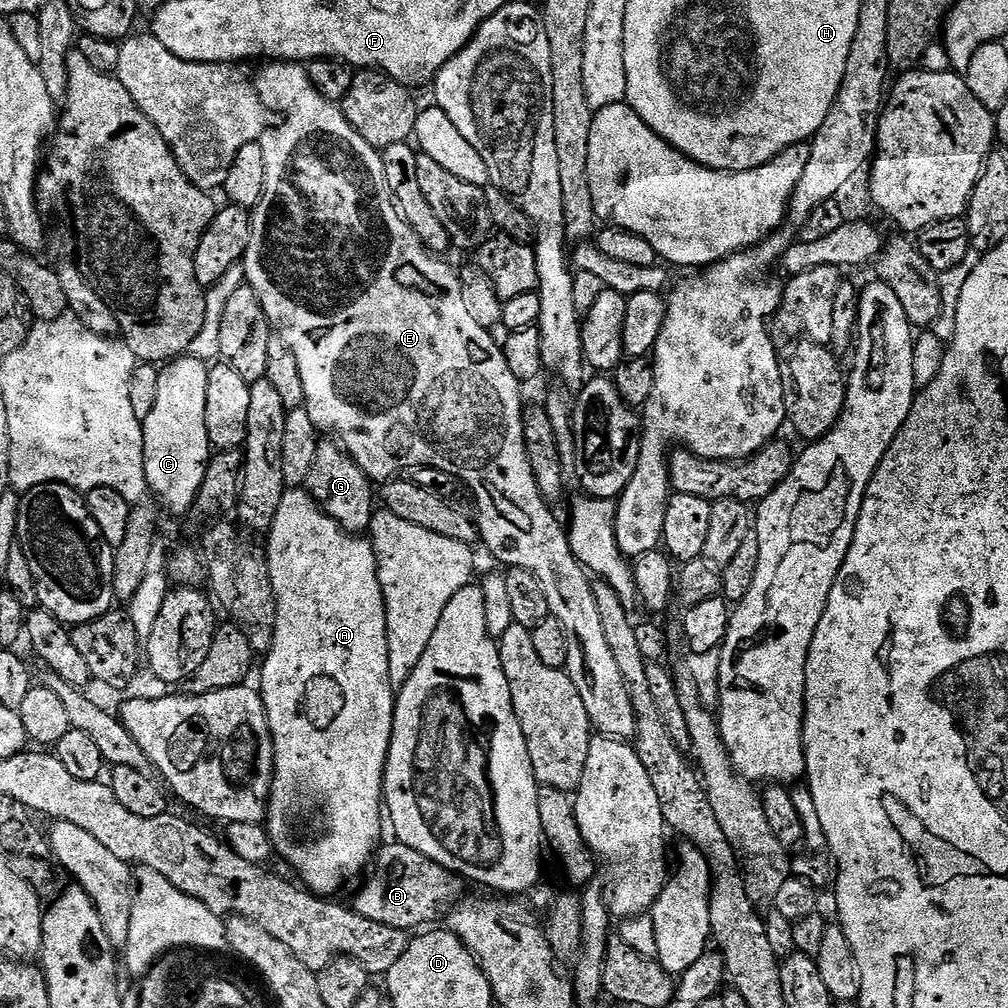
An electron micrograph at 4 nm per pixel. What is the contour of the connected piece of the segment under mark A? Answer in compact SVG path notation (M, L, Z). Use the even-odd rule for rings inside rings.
M303 487L285 491L282 502L278 506L278 514L274 514L272 527L266 533L266 539L268 539L266 551L270 582L274 586L276 595L276 629L272 646L263 657L264 669L260 672L260 684L258 683L260 697L264 700L264 709L268 712L268 725L272 731L272 745L276 755L270 795L266 803L266 829L275 855L280 855L300 875L299 883L307 891L321 898L332 898L337 895L335 892L347 880L354 879L360 871L363 873L369 867L381 843L380 816L382 820L384 767L388 761L394 711L394 689L390 682L390 654L388 653L384 595L378 578L378 566L371 539L360 534L346 532L342 526L338 526L338 522L334 522L334 518L326 515L316 503L316 499Z

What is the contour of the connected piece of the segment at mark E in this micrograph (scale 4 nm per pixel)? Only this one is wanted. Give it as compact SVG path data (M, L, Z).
M268 62L263 65L254 83L262 102L269 113L281 112L284 121L280 125L270 126L260 136L262 154L266 154L266 186L258 206L251 213L252 233L248 249L244 252L243 264L247 287L258 294L258 302L262 302L262 310L272 325L275 335L294 350L294 358L298 358L298 370L302 370L302 386L306 390L304 403L310 418L316 423L317 429L324 434L334 433L335 439L342 445L344 451L352 456L352 461L366 473L373 482L387 482L397 475L399 468L437 468L440 472L449 472L460 480L468 483L470 491L476 495L478 515L478 536L486 547L492 551L496 560L501 560L508 568L530 570L538 582L542 582L542 590L546 590L548 611L566 626L566 638L570 638L570 658L568 659L568 677L574 682L578 694L582 694L582 702L586 706L586 714L592 719L592 727L599 735L619 738L625 742L631 741L636 735L636 719L634 706L630 704L630 694L626 694L626 682L622 682L622 674L618 670L618 662L614 662L614 654L610 654L610 646L606 643L606 634L602 634L602 618L598 618L598 602L594 602L593 581L589 573L574 558L570 550L568 534L563 523L556 521L553 509L542 498L538 490L538 482L534 478L534 470L530 466L528 451L524 445L524 413L520 404L521 381L506 366L504 349L492 337L489 329L474 322L473 315L466 310L463 302L463 288L457 269L451 268L444 260L435 256L435 251L429 250L416 237L414 230L404 217L392 198L390 186L386 186L386 174L382 166L382 155L358 130L346 122L343 111L337 105L331 104L318 90L314 90L314 82L310 82L308 69L300 62Z

